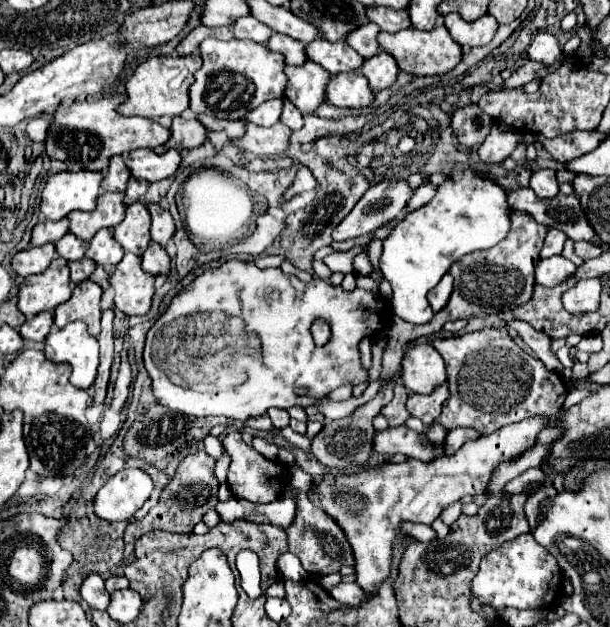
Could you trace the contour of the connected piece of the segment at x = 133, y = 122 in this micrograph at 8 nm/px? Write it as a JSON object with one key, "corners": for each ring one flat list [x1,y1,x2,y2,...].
{"corners":[[109,95,93,101,73,101,71,105,59,105,47,129,47,155,73,165,75,169,105,171,111,155,123,155,139,147,155,149,157,145,163,145,169,137,169,129,161,127,153,119,119,115,115,109,119,103,123,103,123,99,123,95]]}

